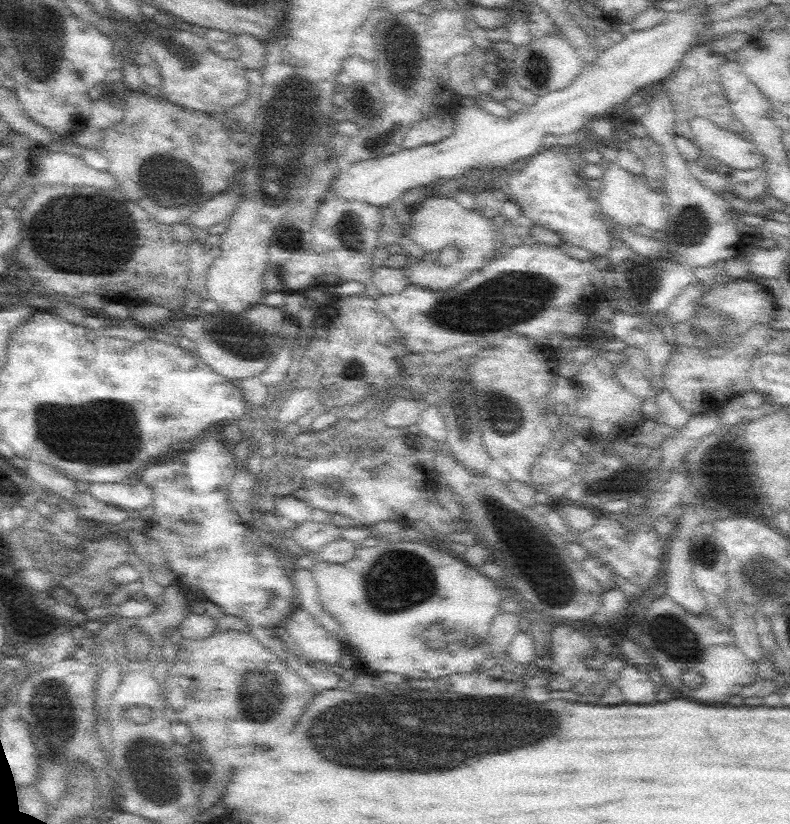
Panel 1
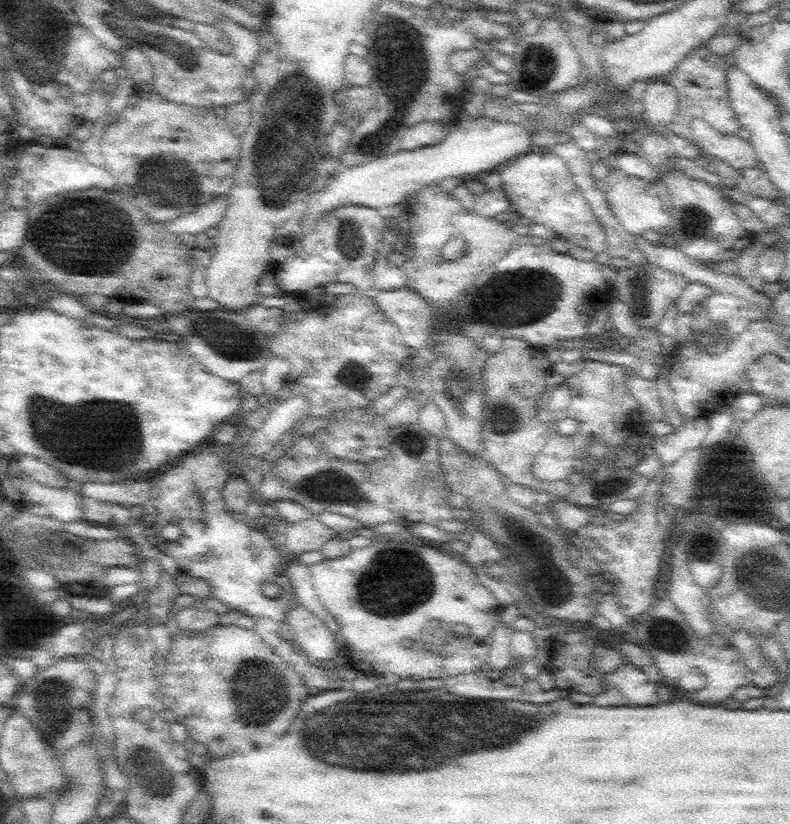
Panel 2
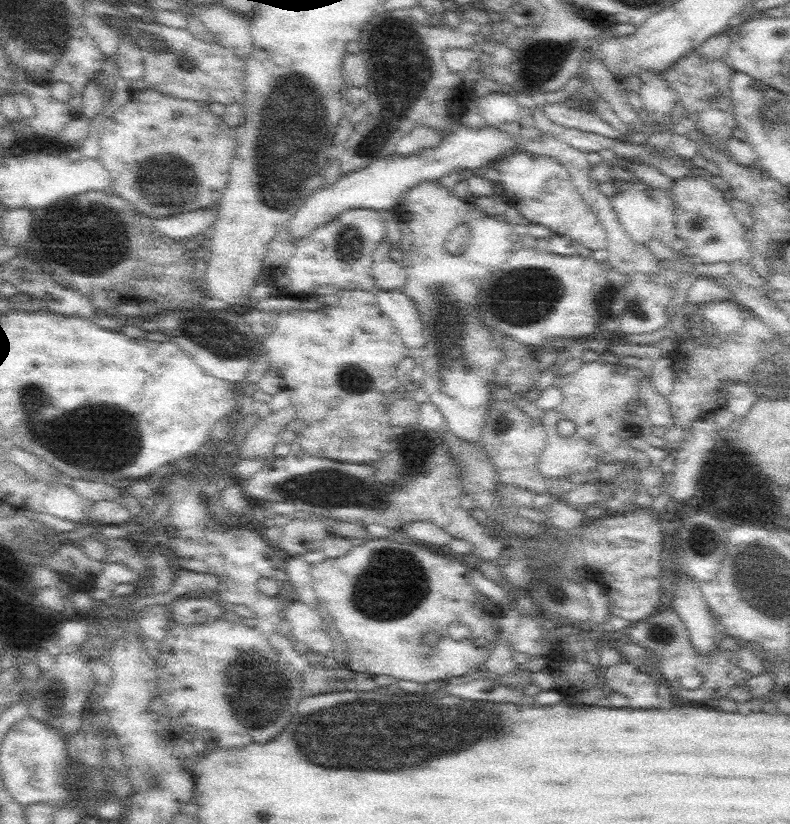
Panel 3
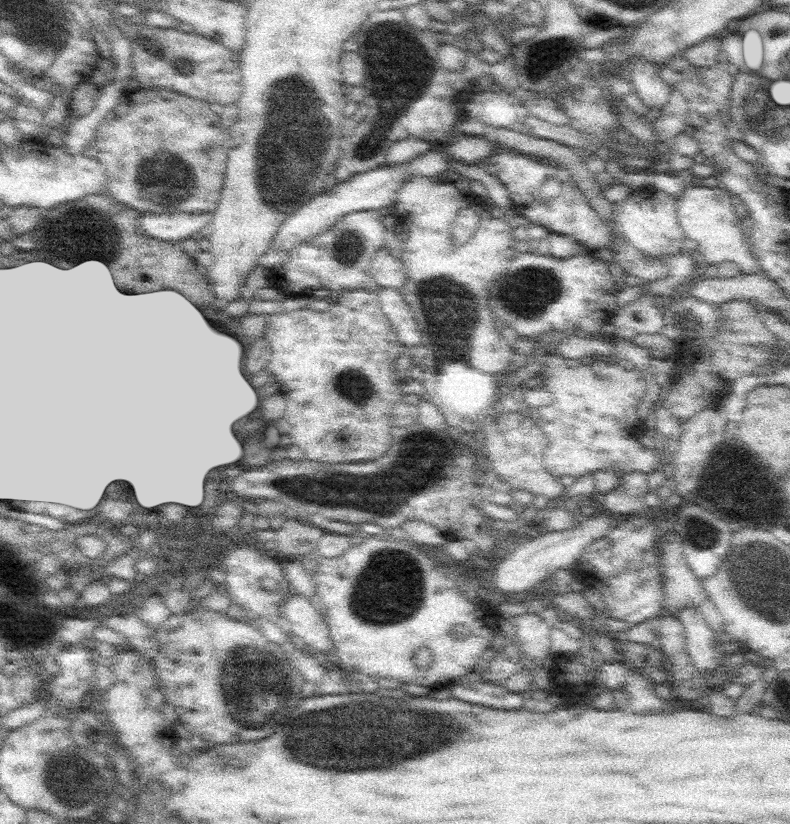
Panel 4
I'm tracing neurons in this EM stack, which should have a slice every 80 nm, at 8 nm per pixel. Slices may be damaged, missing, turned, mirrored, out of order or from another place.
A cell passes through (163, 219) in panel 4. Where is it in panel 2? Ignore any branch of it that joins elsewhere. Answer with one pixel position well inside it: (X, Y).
(209, 216)

